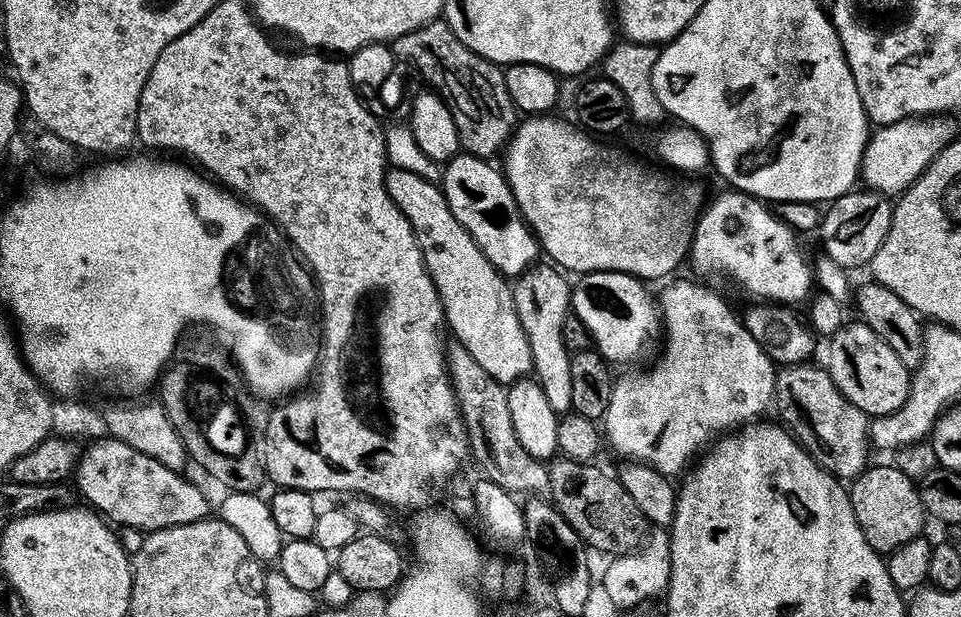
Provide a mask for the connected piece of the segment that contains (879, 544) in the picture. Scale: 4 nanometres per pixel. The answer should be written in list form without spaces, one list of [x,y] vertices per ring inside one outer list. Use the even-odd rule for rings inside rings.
[[[892,462],[880,464],[877,468],[865,468],[862,475],[851,481],[848,497],[854,518],[858,518],[858,526],[862,526],[862,534],[866,534],[866,542],[870,542],[875,552],[891,554],[923,533],[920,531],[924,528],[926,513],[917,481],[896,468]]]

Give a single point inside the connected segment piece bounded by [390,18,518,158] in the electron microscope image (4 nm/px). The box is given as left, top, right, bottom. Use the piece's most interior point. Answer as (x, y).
(474, 88)

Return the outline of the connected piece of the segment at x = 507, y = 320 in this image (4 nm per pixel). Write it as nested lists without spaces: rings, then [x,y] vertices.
[[[393,167],[385,172],[384,181],[386,194],[390,194],[394,206],[406,214],[414,230],[424,265],[444,307],[447,331],[456,335],[453,336],[455,343],[466,349],[470,358],[498,383],[507,386],[525,379],[534,368],[532,354],[526,330],[522,330],[512,301],[509,281],[488,261],[486,254],[482,254],[466,226],[454,218],[441,185],[410,170]]]

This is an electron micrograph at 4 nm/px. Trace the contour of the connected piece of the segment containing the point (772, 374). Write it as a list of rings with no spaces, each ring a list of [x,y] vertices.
[[[695,279],[675,280],[668,282],[673,284],[663,285],[665,288],[660,296],[658,292],[664,353],[645,372],[628,372],[621,380],[619,377],[615,381],[610,406],[606,406],[602,421],[602,436],[607,447],[609,444],[618,455],[624,456],[620,458],[649,464],[669,478],[679,477],[713,443],[714,438],[759,421],[763,417],[760,415],[773,407],[778,371],[768,349],[757,342],[750,330],[746,330],[743,319],[732,313],[731,306],[704,285],[707,283]]]

